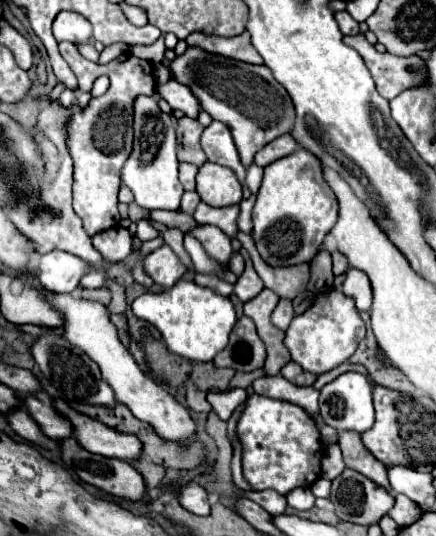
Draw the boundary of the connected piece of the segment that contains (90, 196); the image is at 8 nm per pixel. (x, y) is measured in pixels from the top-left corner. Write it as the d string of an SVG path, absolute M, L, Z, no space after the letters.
M60 43L60 53L78 77L80 91L90 91L94 79L100 75L110 77L110 89L102 97L92 97L84 109L80 105L72 105L72 119L68 123L68 153L74 163L74 211L82 219L84 231L88 235L96 235L120 223L120 167L132 151L132 101L136 95L154 95L154 67L130 53L106 65L92 63L84 59L72 43Z

